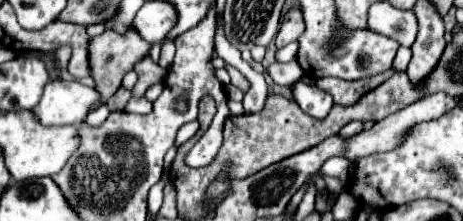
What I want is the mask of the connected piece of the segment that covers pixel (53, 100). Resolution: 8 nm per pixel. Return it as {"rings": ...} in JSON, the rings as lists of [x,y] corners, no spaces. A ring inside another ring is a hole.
{"rings":[[[50,81],[34,113],[42,125],[80,125],[94,105],[104,105],[96,89],[78,81]]]}

